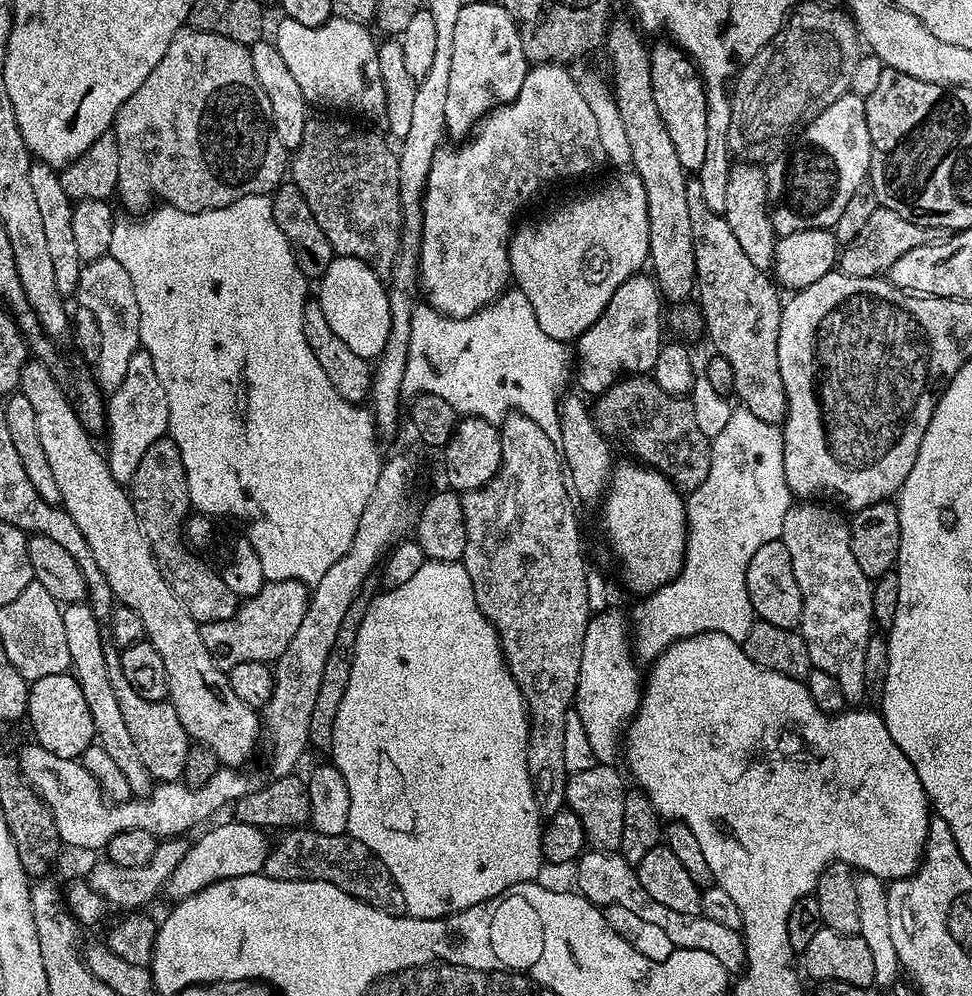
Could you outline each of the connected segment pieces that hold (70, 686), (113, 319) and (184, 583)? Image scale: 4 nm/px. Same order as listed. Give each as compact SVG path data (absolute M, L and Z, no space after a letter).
M54 674L52 677L38 678L31 681L28 690L28 714L27 723L32 723L32 732L35 743L41 744L50 754L58 754L58 758L70 758L71 760L83 757L83 752L88 747L93 747L96 740L96 727L94 718L90 718L90 706L86 706L86 697L82 694L82 686L78 686L75 675Z
M110 255L87 261L80 269L74 300L79 307L90 310L94 322L98 322L100 349L98 362L94 365L94 379L105 393L110 394L120 385L122 378L126 378L126 365L140 348L138 298L134 298L130 274L126 274L126 269Z
M164 435L150 446L150 450L146 450L146 454L142 454L142 462L138 462L138 470L130 485L130 495L138 526L142 526L146 542L150 542L150 550L162 570L162 578L166 578L170 590L178 594L178 602L186 606L199 625L222 622L233 616L238 607L238 598L230 586L226 586L223 575L217 569L215 572L206 561L199 560L192 553L195 551L186 539L186 521L192 503L190 490L186 486L182 454L171 436Z

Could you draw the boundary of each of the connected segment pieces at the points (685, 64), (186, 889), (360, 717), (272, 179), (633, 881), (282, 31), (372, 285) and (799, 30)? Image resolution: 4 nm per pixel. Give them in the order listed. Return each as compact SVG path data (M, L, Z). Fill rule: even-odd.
M652 44L648 61L650 62L650 86L654 90L654 103L658 105L658 114L662 114L662 122L666 122L666 131L674 142L674 151L678 154L678 162L682 162L685 173L699 173L702 162L706 162L706 142L708 141L708 93L700 79L699 72L692 62L692 57L676 45Z
M231 823L220 824L217 828L202 833L196 841L194 839L191 841L186 858L182 858L178 870L170 874L166 885L167 895L172 895L173 901L179 902L190 894L198 894L198 890L210 886L216 880L263 873L270 847L269 833L263 828L255 828L249 824Z
M446 561L426 562L410 582L402 589L404 600L372 601L362 626L358 629L357 646L354 651L353 669L350 670L349 686L334 718L333 740L330 749L331 763L336 765L346 778L350 790L350 818L346 822L347 835L353 836L375 856L382 858L386 870L398 882L402 898L406 898L407 915L419 920L441 920L455 912L470 910L478 902L486 902L502 894L515 884L535 881L540 864L545 863L544 851L540 845L542 817L534 802L530 786L530 774L526 766L528 749L528 707L504 661L500 639L491 622L484 617L474 598L474 586L470 574L466 574L463 563Z
M191 26L182 27L178 30L178 34L174 34L170 47L166 49L166 54L162 54L162 62L158 62L158 66L150 70L146 82L142 82L142 86L138 86L138 90L134 90L134 94L130 94L126 102L122 102L116 115L114 135L118 142L116 196L132 211L129 212L132 214L147 213L157 202L163 202L183 212L205 212L211 208L225 208L228 204L238 202L238 198L266 196L280 187L290 164L289 149L284 148L282 142L279 141L278 134L275 133L270 100L262 86L259 85L249 49L230 38L222 38L222 34L210 34Z
M585 851L579 860L575 861L576 884L579 895L585 896L591 904L609 908L610 906L626 906L626 910L638 914L646 922L661 928L668 937L673 948L685 948L686 950L706 950L706 954L714 954L718 962L729 974L736 974L745 967L744 937L737 929L730 926L722 926L719 922L710 922L710 918L694 914L678 914L678 910L670 910L670 906L662 906L662 902L654 902L636 877L636 869L626 862L619 851L597 852Z
M344 14L333 15L322 26L313 28L283 23L276 28L274 43L309 105L345 108L348 112L361 112L364 116L383 117L386 94L382 73L378 70L378 40L367 23Z
M333 255L330 266L326 266L326 274L318 277L318 284L318 303L322 306L322 318L326 318L326 326L330 326L330 330L334 330L334 334L338 334L338 338L342 338L342 343L349 350L354 350L358 358L369 362L375 361L386 346L386 338L390 338L390 298L385 281L378 274L374 274L374 270L366 266L366 262L349 256Z
M802 2L798 7L793 8L780 32L774 34L774 38L770 38L770 42L762 46L758 54L745 60L734 77L734 83L730 88L732 113L728 151L733 157L743 157L740 156L743 152L786 135L791 128L799 129L812 117L826 110L826 106L845 96L851 89L854 70L858 66L861 55L860 33L856 31L856 23L843 7L827 8L824 4Z

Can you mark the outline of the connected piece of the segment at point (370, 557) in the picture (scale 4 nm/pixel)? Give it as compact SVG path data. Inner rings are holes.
M400 452L383 461L378 474L378 482L374 486L374 494L370 494L370 502L366 502L366 510L362 510L362 518L358 518L358 530L354 530L354 542L322 574L322 578L311 589L308 598L308 609L302 617L302 626L298 626L290 646L274 661L274 694L270 694L270 702L262 710L262 728L266 733L266 740L272 743L272 773L273 777L289 775L299 765L301 757L309 747L308 731L310 730L310 718L314 711L315 699L318 696L318 688L321 685L322 670L325 669L326 658L329 657L330 646L334 643L338 626L349 609L350 602L359 592L362 582L366 576L378 568L378 565L385 559L386 553L409 531L414 520L414 508L412 512L412 491L416 488L416 460L406 453Z

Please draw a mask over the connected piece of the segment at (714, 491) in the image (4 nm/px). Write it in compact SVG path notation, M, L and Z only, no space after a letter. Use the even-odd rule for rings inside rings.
M740 406L730 414L730 422L726 422L725 428L722 429L722 434L711 437L710 443L712 445L710 474L706 474L706 482L702 482L702 486L698 486L693 490L686 500L688 541L684 551L684 569L669 584L664 584L658 591L645 595L643 597L644 602L636 612L636 650L640 655L648 656L647 658L659 656L661 652L664 652L676 640L681 640L694 634L702 634L703 632L721 632L726 634L726 638L734 638L741 642L746 638L746 634L750 630L754 619L752 603L746 590L746 570L750 566L750 558L754 558L754 553L760 547L766 546L766 542L774 542L781 539L782 522L785 521L786 512L794 503L794 497L786 482L786 470L784 469L784 434L777 425L770 422L762 422L762 418L758 418L758 414L754 414L748 408Z

